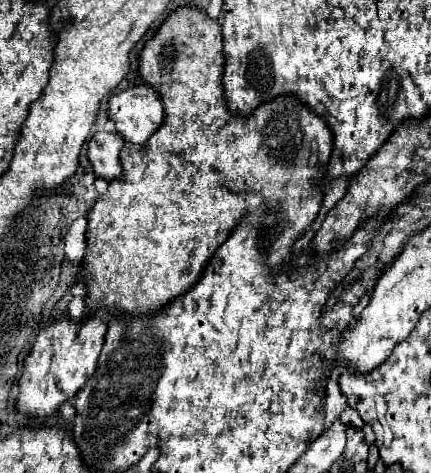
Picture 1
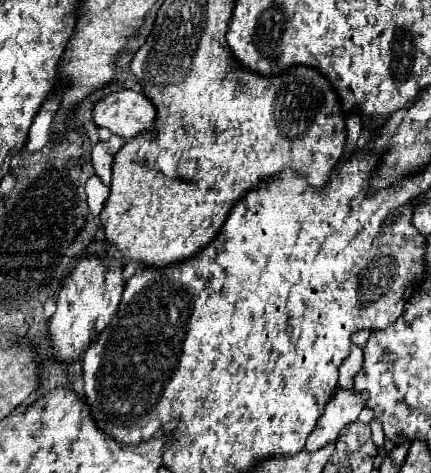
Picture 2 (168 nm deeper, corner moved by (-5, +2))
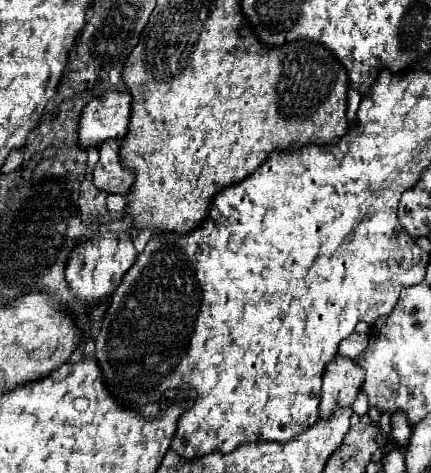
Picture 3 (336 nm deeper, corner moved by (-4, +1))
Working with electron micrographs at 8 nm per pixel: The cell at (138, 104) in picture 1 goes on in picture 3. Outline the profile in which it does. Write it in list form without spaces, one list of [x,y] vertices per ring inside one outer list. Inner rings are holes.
[[[104,92],[94,98],[80,116],[80,142],[84,148],[98,146],[110,138],[124,138],[132,112],[128,92]]]

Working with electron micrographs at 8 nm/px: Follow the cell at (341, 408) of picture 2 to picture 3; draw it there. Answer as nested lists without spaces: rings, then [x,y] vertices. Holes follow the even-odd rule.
[[[336,356],[336,360],[326,366],[320,398],[320,418],[328,420],[336,408],[352,406],[358,392],[362,390],[362,380],[364,372],[354,360]]]

